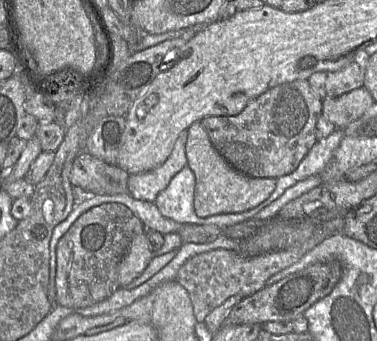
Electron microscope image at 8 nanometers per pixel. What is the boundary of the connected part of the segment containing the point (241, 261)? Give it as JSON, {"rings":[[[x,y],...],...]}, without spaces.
{"rings":[[[304,241],[287,250],[248,258],[242,251],[216,249],[188,259],[179,269],[176,281],[188,292],[197,322],[205,322],[207,315],[229,297],[251,296],[266,286],[267,280],[281,270],[297,263],[315,247],[315,241]]]}

